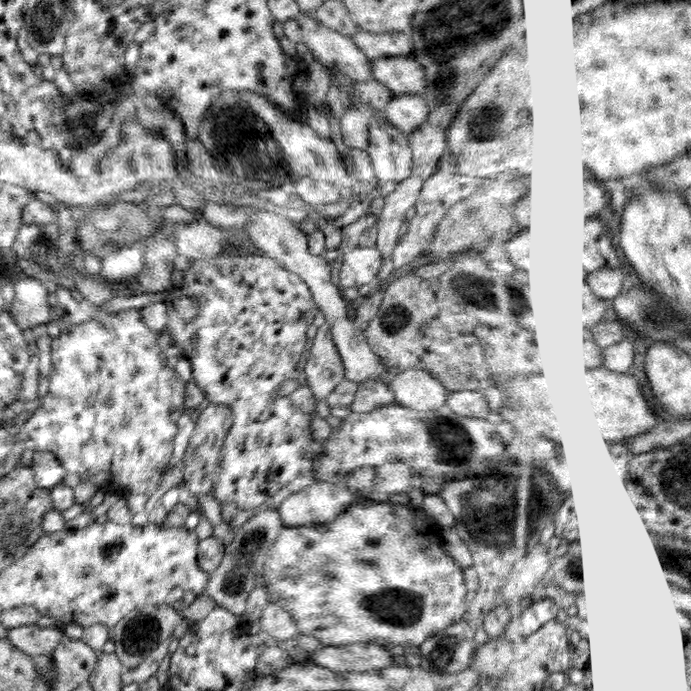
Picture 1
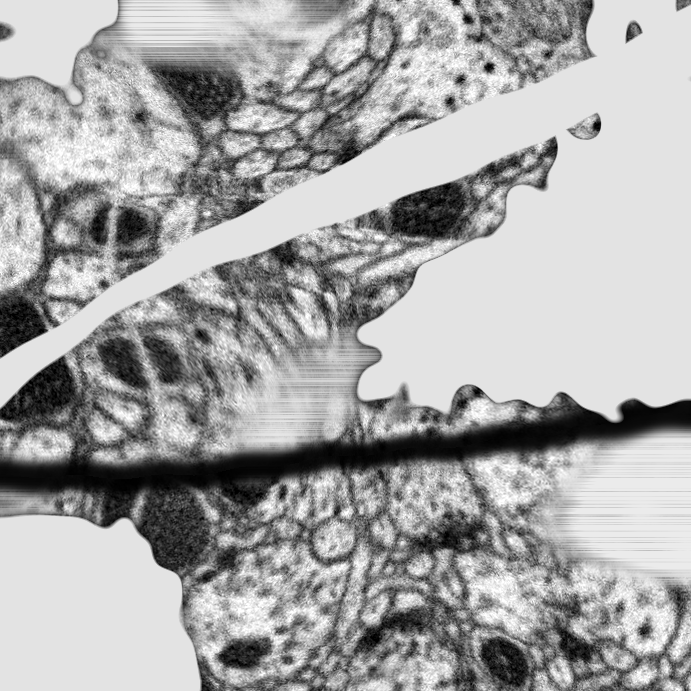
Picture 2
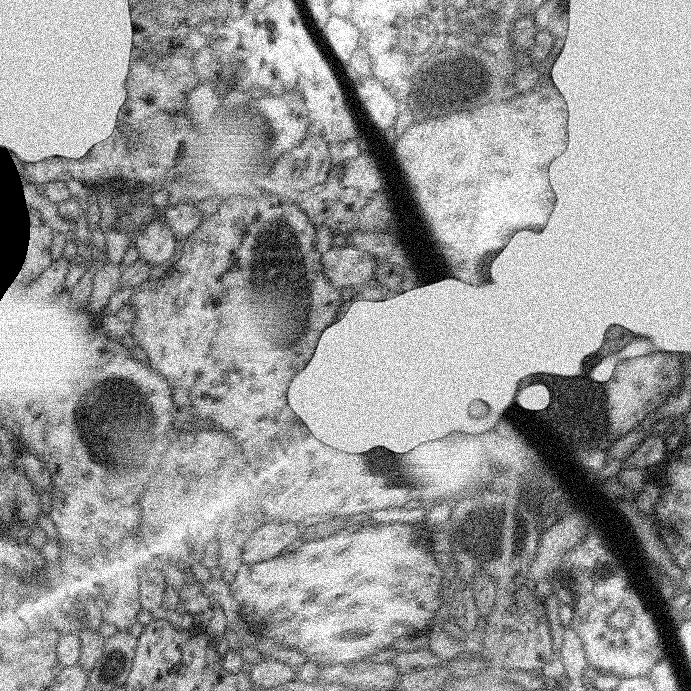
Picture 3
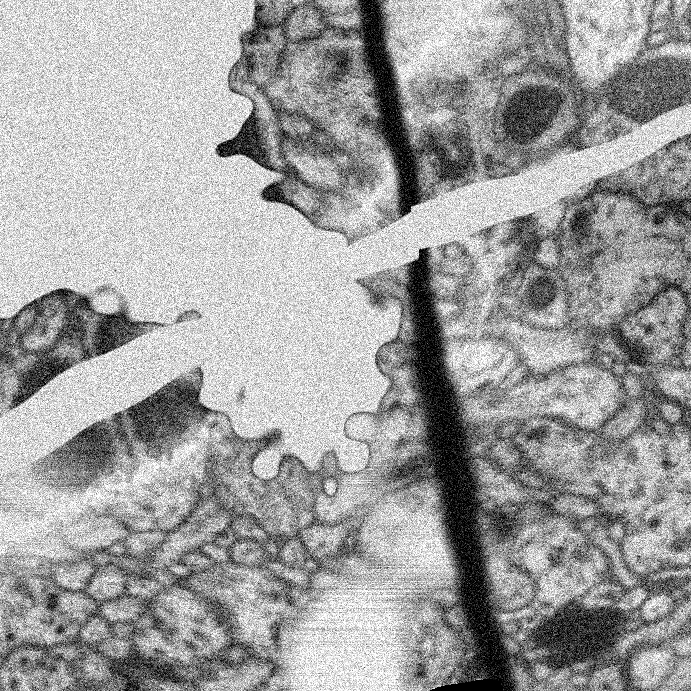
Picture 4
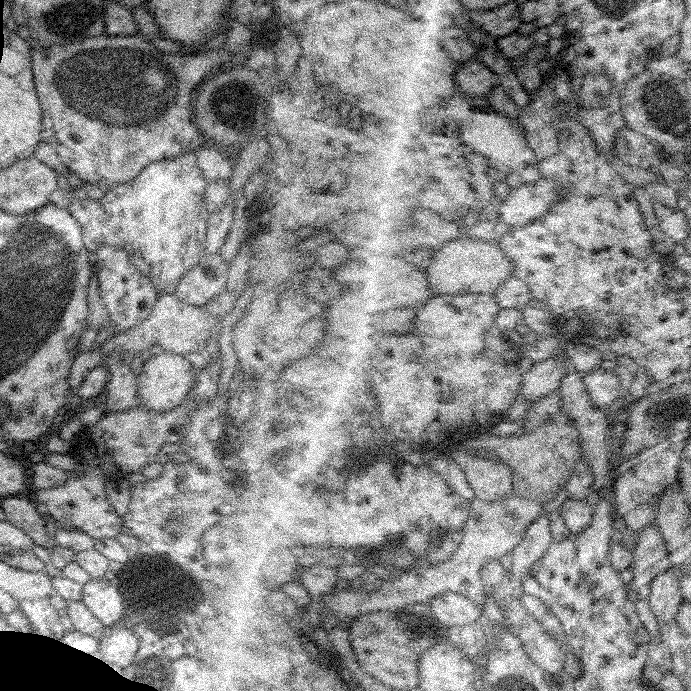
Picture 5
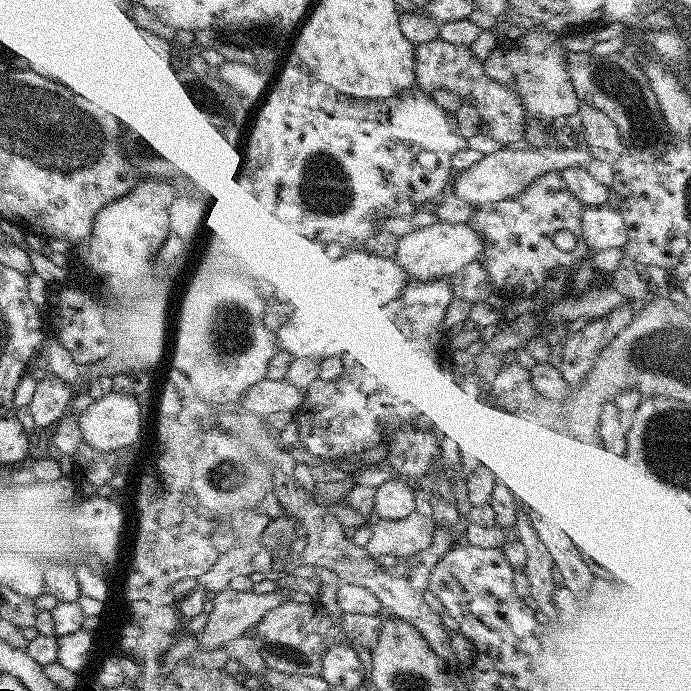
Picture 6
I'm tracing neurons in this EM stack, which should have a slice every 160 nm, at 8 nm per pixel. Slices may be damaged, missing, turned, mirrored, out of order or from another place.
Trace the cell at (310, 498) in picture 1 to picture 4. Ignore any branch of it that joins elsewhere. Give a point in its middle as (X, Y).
(333, 502)

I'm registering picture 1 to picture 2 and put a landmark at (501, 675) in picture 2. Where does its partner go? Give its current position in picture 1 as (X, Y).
(138, 655)

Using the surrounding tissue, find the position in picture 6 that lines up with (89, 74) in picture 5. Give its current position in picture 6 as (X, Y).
(10, 107)

